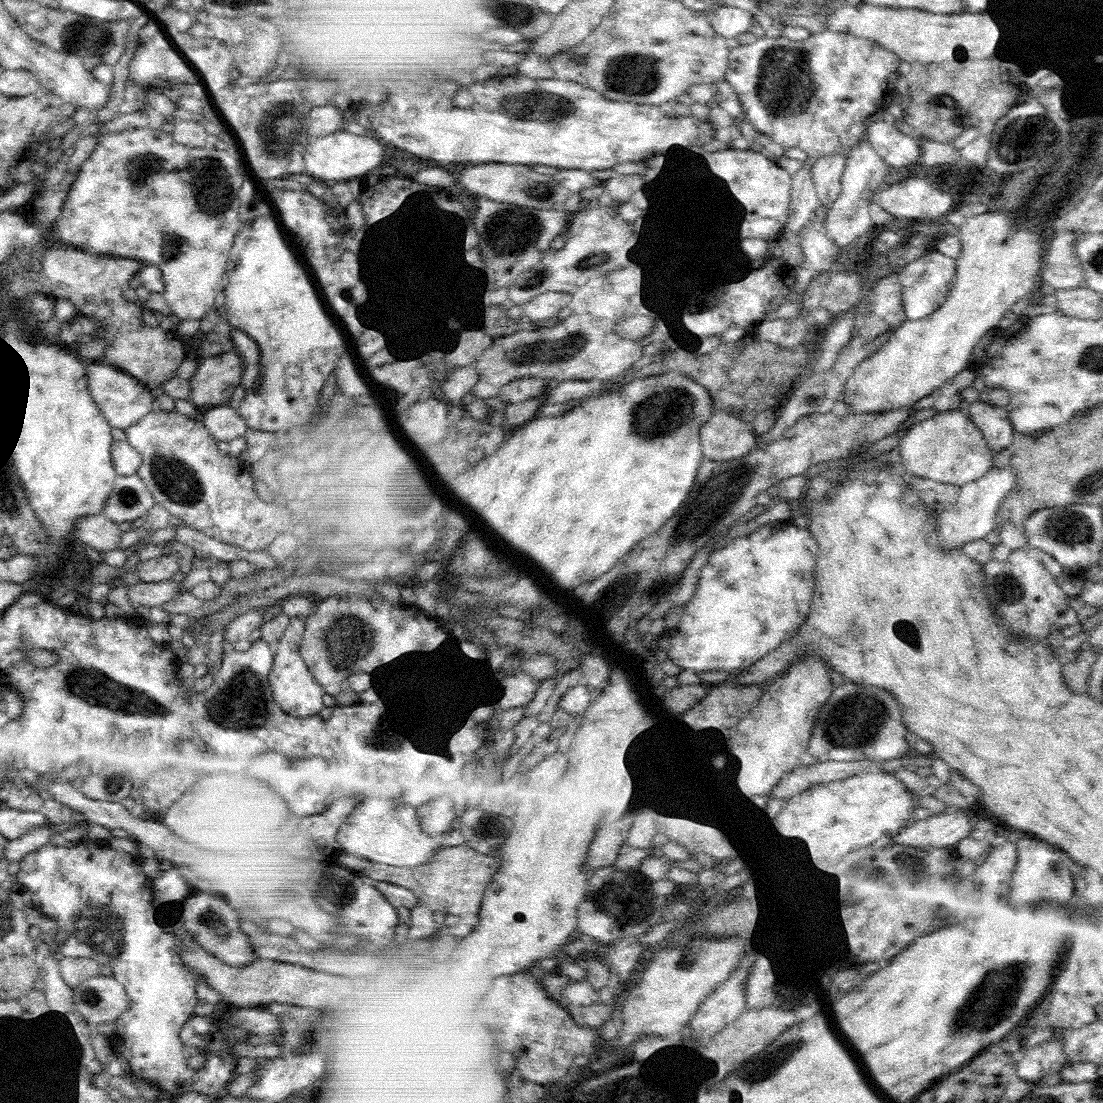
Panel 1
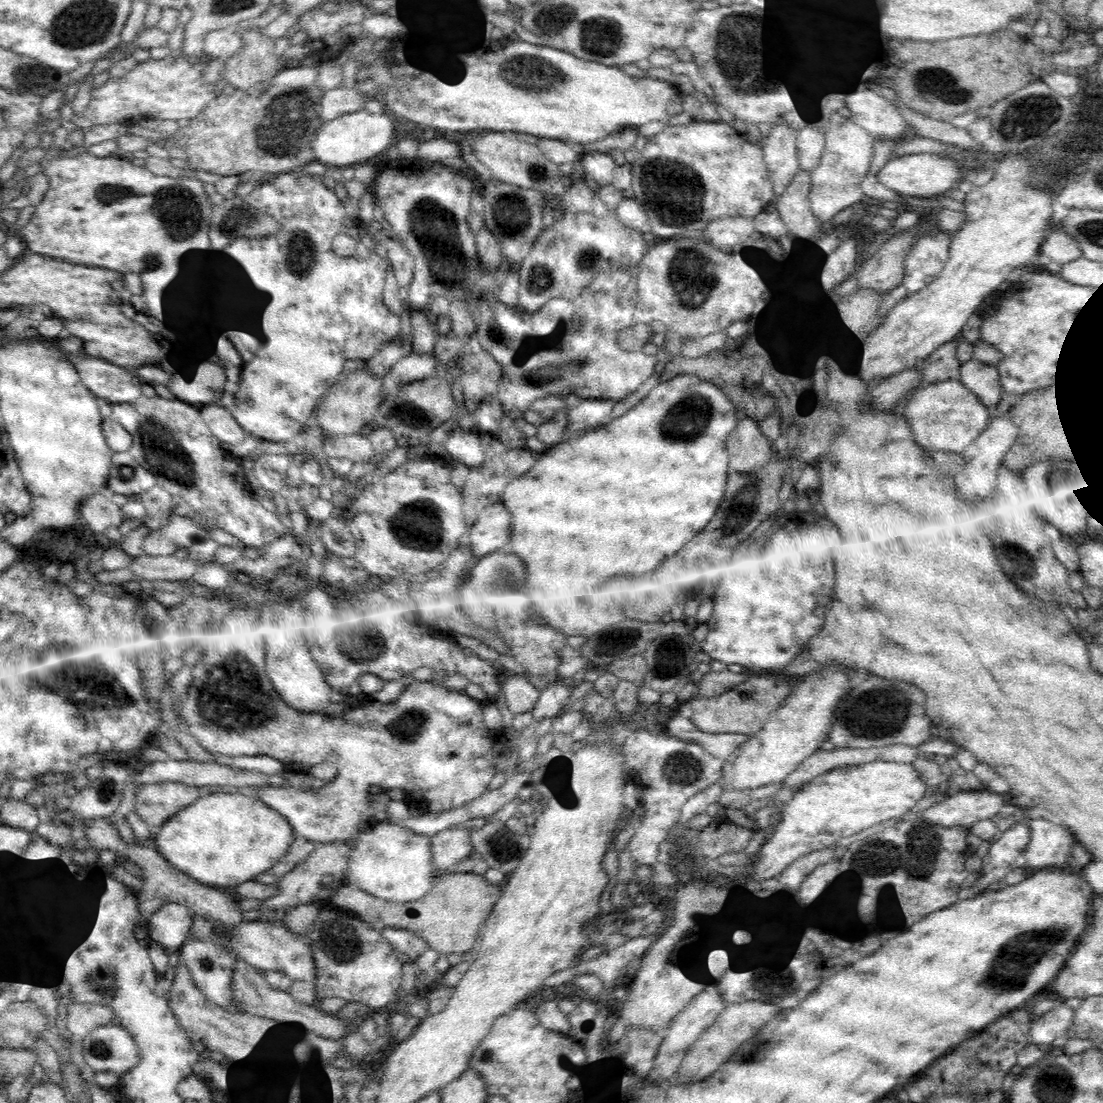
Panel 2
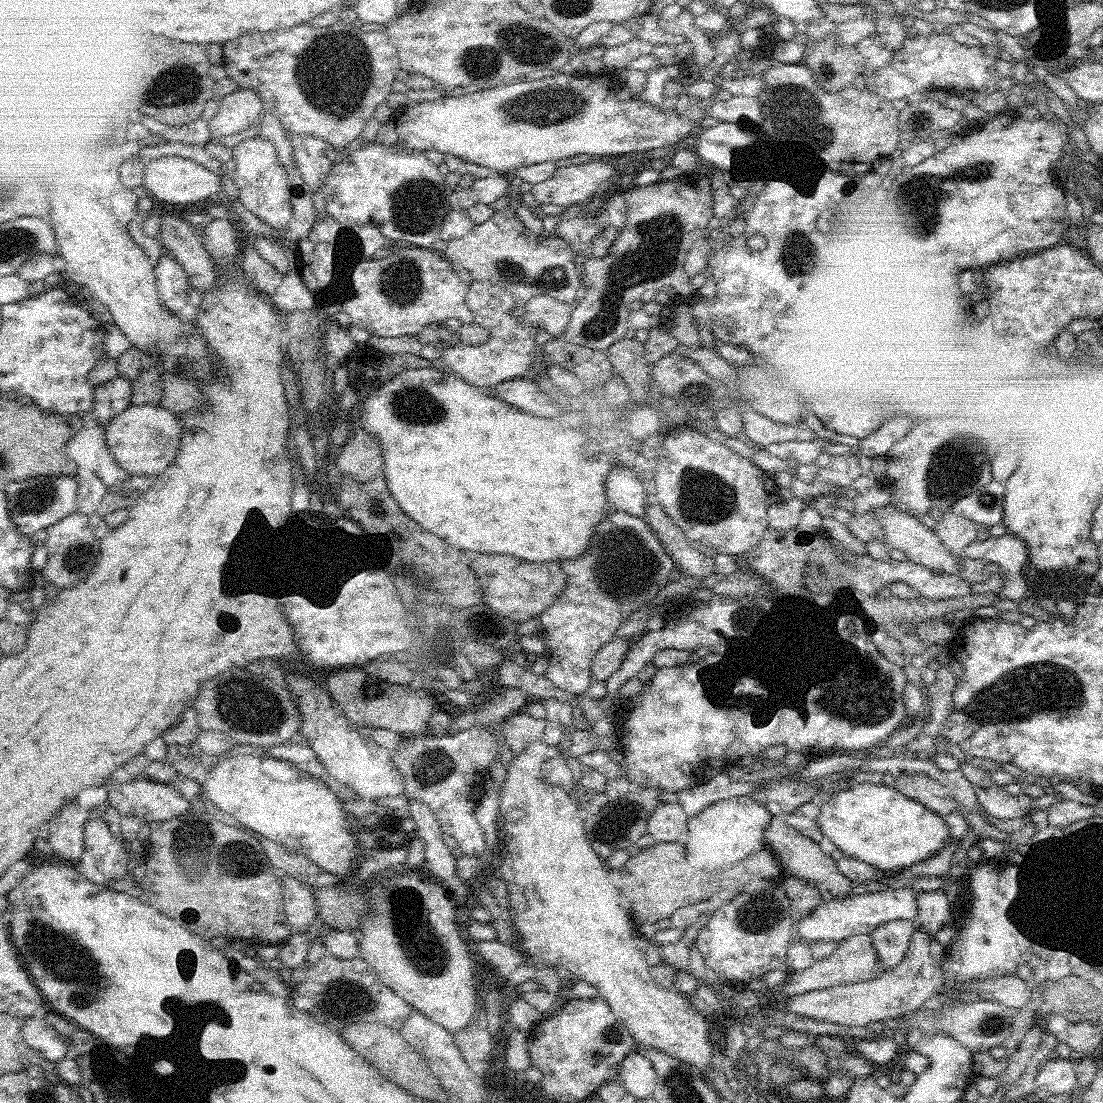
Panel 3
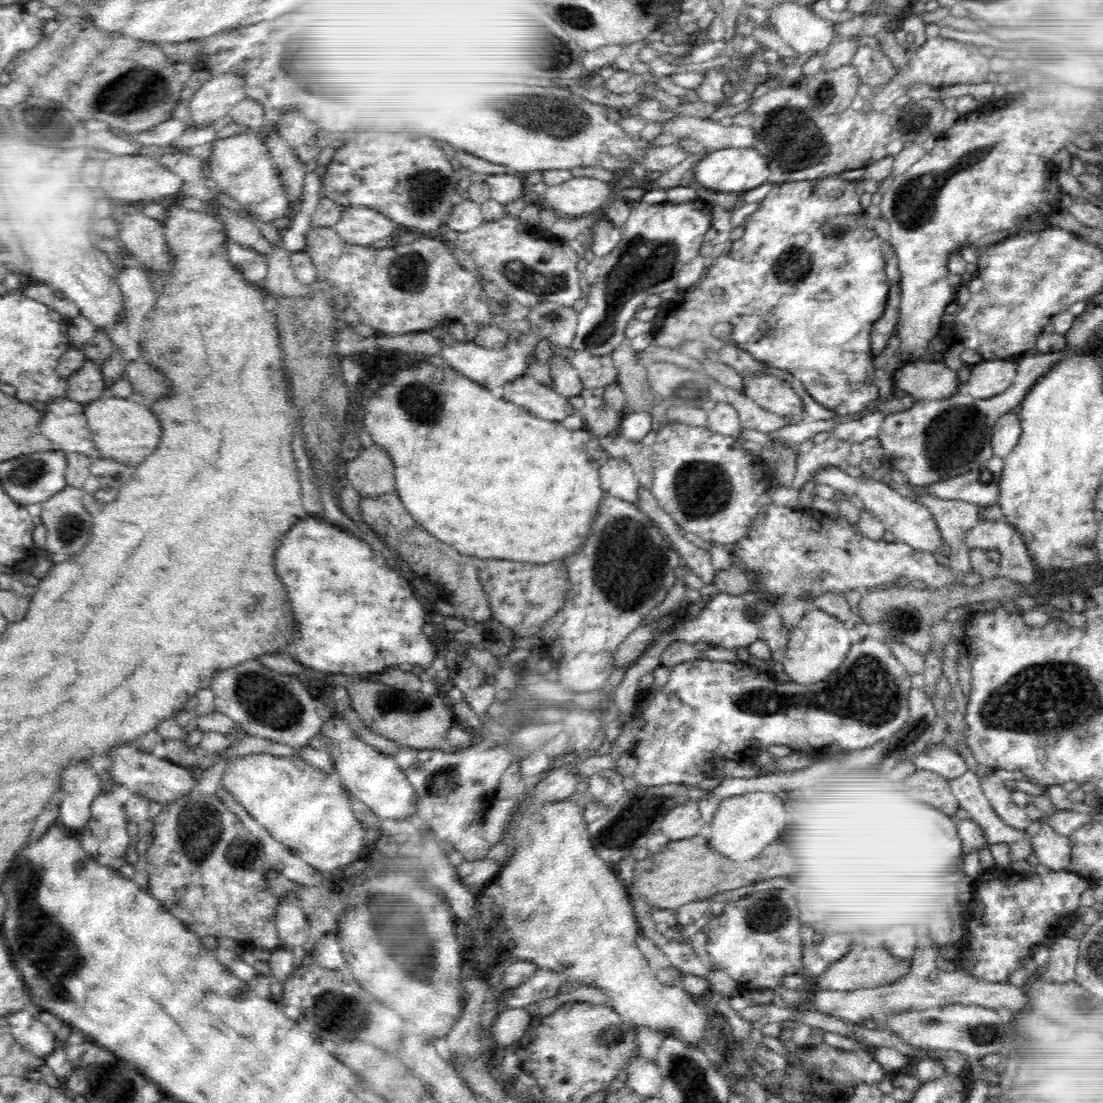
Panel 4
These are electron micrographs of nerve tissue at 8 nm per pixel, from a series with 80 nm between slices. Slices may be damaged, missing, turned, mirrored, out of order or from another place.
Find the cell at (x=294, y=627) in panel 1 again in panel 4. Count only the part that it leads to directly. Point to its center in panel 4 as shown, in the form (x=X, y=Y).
(x=817, y=646)

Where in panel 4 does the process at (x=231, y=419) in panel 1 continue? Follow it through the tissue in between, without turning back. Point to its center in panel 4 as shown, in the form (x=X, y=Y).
(x=854, y=431)

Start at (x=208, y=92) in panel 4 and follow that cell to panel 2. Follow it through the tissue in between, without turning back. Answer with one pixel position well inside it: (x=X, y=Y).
(x=869, y=111)

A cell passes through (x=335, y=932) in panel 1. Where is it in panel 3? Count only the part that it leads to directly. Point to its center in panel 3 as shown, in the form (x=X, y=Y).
(x=835, y=920)

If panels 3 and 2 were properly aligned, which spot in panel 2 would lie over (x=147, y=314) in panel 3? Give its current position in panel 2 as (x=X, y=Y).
(x=948, y=297)

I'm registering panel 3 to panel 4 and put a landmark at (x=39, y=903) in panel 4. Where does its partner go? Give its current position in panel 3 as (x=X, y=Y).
(x=39, y=913)

